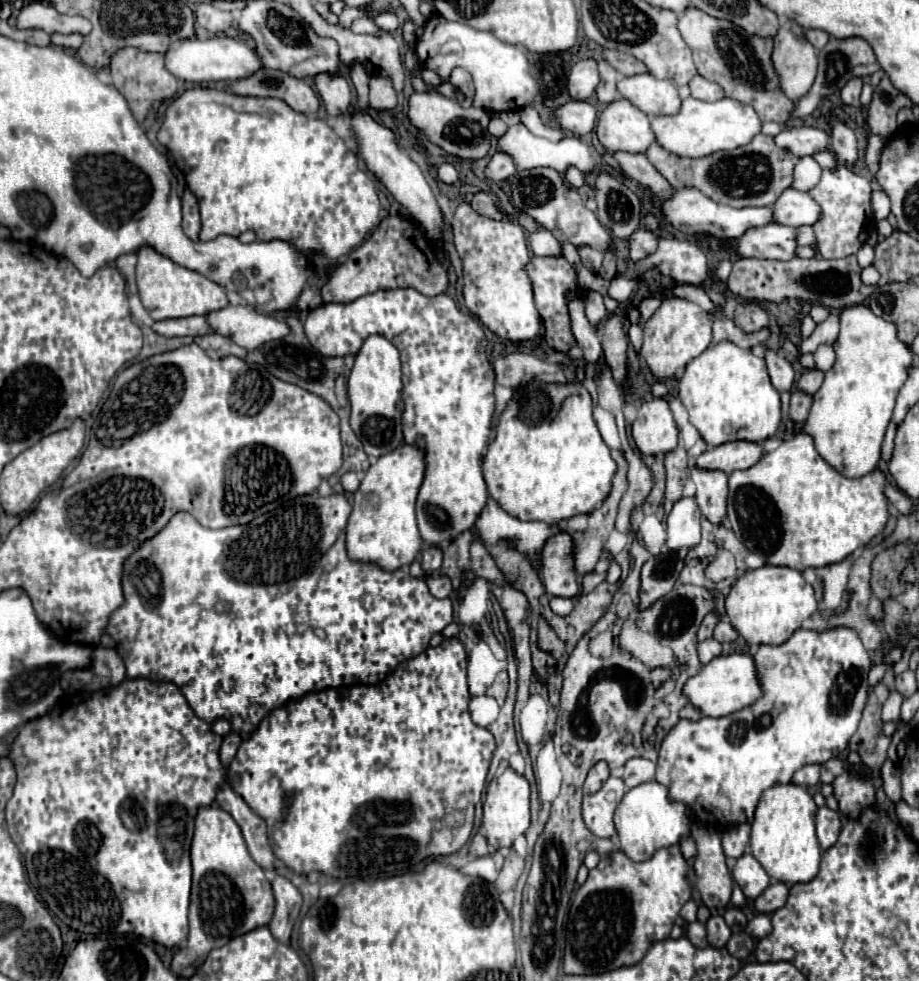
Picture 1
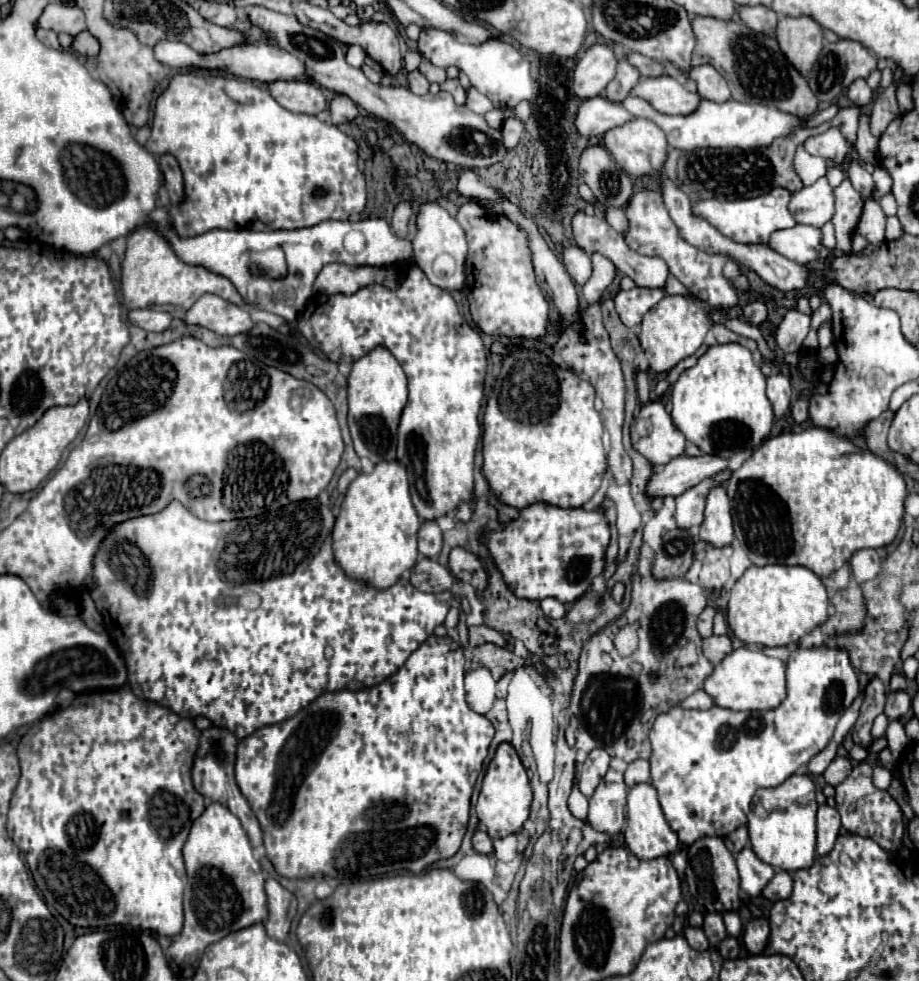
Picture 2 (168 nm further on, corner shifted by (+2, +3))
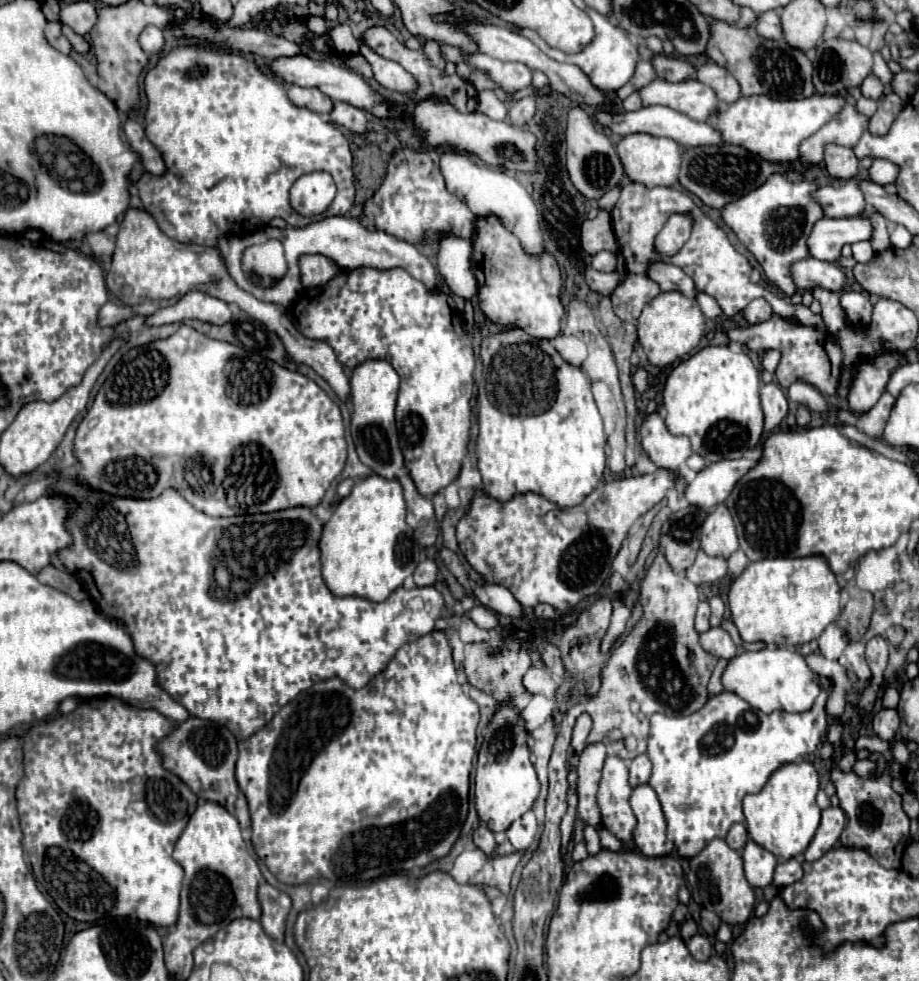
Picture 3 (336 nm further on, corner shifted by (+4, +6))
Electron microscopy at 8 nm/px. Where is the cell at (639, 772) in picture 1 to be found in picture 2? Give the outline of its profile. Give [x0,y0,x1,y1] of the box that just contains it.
[625,760,649,788]

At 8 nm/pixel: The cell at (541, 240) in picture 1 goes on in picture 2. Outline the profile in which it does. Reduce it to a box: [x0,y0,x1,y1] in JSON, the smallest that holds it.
[561,246,591,286]

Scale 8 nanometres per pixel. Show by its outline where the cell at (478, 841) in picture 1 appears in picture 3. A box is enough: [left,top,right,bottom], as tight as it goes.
[473,821,497,855]

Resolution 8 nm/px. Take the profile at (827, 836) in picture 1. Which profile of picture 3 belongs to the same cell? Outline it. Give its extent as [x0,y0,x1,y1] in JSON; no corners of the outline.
[803,807,847,861]

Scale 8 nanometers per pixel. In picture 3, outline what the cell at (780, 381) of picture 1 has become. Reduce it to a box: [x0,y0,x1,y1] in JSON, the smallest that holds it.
[761,383,787,431]

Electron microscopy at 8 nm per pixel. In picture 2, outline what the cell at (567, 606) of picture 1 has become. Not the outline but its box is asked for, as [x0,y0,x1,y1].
[541,598,567,618]

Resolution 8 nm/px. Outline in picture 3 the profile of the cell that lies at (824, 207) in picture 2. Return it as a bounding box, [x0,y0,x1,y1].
[813,179,867,217]

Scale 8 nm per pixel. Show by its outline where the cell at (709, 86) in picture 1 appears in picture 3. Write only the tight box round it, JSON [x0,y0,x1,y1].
[697,63,741,103]

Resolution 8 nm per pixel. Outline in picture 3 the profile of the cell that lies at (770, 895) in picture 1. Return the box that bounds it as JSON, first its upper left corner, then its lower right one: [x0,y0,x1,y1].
[773,857,803,889]

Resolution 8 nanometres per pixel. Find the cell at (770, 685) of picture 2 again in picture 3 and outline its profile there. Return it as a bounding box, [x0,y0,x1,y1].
[721,647,821,713]

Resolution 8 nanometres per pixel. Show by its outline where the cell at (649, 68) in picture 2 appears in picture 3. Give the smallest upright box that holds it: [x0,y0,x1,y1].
[653,55,695,81]

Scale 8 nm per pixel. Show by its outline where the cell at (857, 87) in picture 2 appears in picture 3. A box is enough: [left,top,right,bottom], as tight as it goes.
[861,75,885,99]

